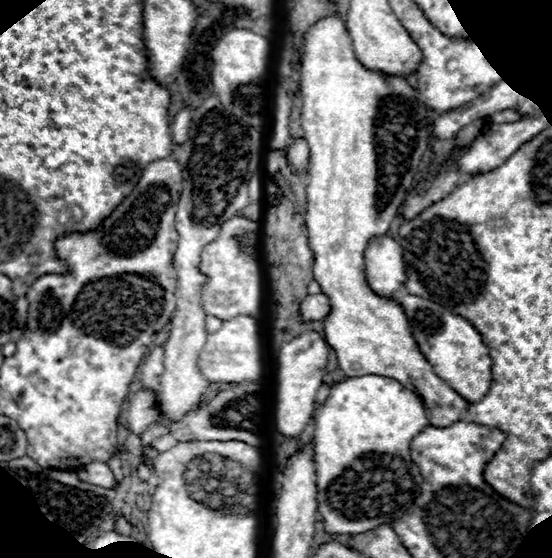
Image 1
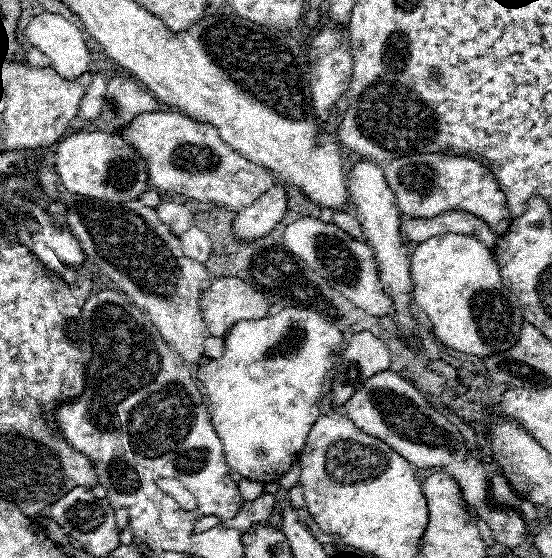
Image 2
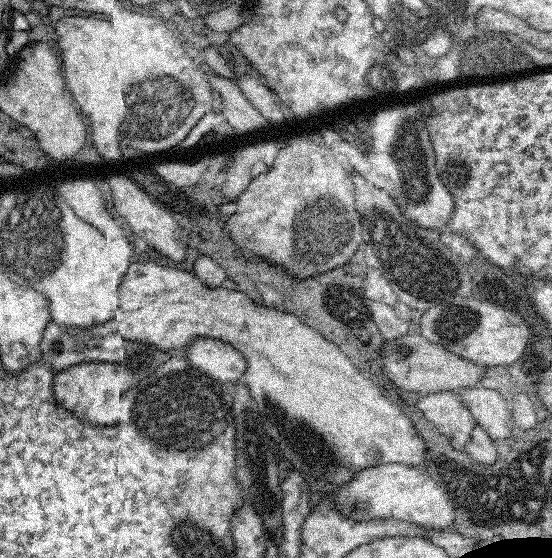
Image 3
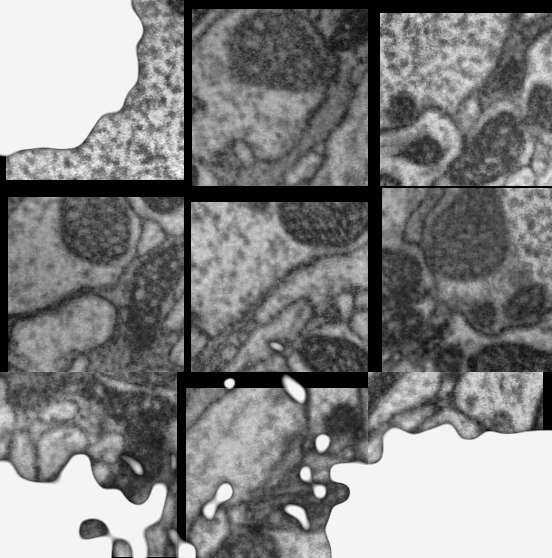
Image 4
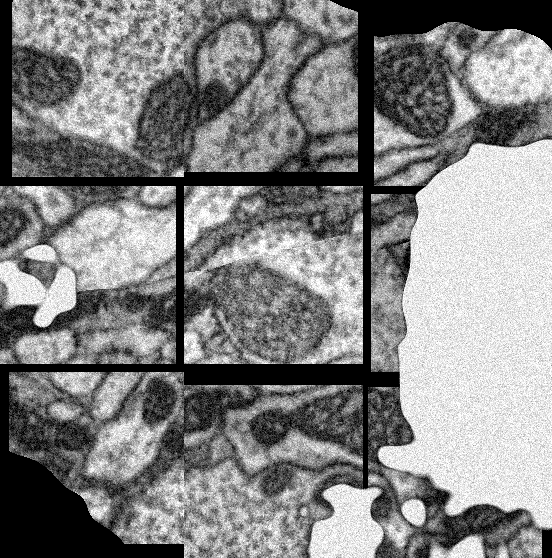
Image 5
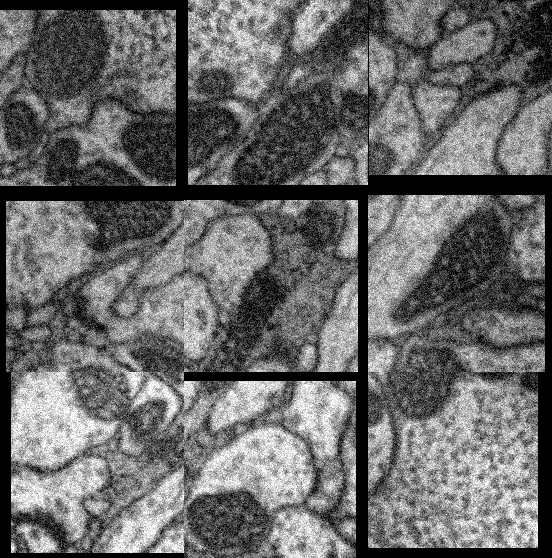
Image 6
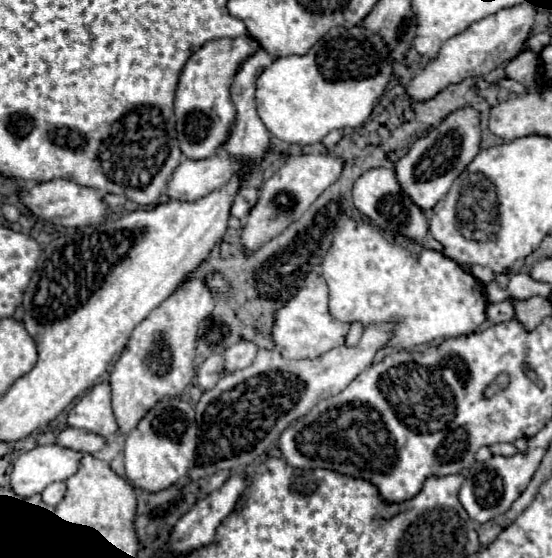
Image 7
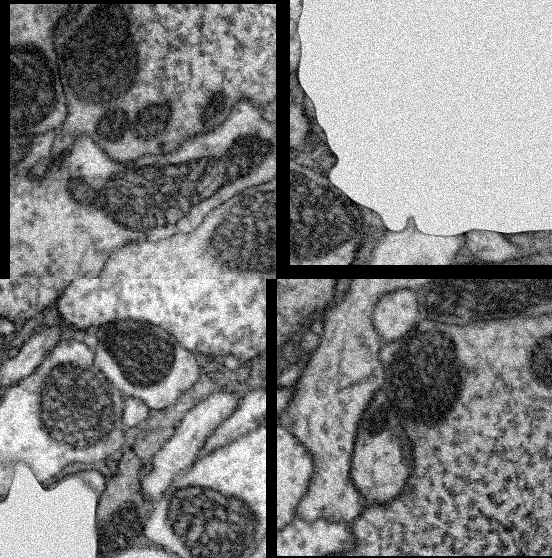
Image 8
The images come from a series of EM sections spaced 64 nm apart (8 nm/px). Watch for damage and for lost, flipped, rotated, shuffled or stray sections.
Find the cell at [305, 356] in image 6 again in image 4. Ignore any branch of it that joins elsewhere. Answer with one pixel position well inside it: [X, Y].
[309, 165]

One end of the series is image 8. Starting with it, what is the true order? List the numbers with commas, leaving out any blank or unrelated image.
8, 5, 4, 3, 1, 6, 7, 2

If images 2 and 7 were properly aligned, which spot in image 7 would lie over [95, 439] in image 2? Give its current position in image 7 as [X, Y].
[410, 476]

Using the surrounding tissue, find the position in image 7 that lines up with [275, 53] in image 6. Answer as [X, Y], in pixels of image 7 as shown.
[242, 500]

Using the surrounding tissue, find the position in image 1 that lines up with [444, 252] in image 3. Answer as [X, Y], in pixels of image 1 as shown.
[194, 141]

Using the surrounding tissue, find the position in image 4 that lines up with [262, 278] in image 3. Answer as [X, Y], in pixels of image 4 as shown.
[318, 112]

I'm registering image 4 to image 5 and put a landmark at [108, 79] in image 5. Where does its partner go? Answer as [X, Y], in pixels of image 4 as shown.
[143, 10]

